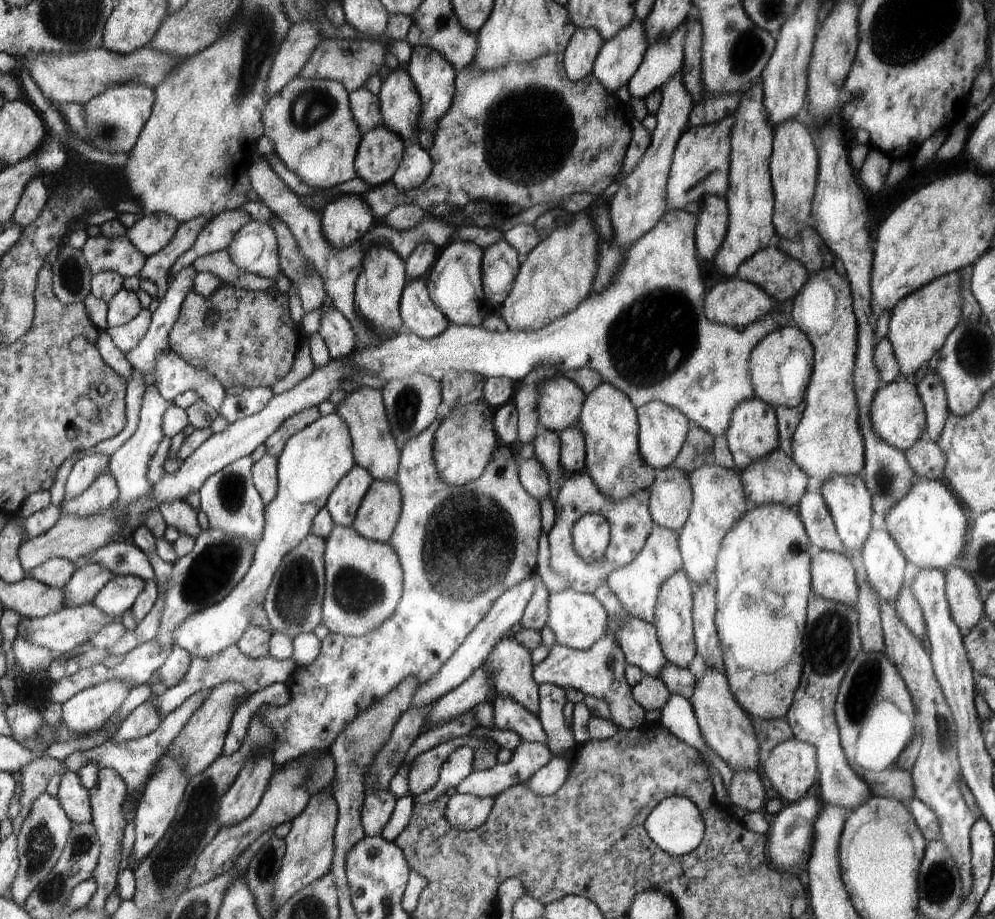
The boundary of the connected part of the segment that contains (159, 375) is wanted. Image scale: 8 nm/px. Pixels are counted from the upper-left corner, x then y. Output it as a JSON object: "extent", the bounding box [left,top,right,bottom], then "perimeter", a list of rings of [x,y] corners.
{"extent":[155,350,226,411],"perimeter":[[[172,350],[159,355],[155,383],[167,401],[172,401],[186,390],[194,390],[200,399],[218,411],[226,398],[226,388],[221,385],[217,376],[206,369],[198,369]]]}

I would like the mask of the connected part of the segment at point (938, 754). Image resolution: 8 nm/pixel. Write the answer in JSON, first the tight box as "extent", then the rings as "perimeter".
{"extent":[879,601,979,899],"perimeter":[[[880,601],[879,607],[883,641],[885,642],[883,652],[898,669],[912,697],[913,705],[918,710],[918,723],[923,743],[911,772],[914,794],[930,810],[933,810],[939,819],[941,839],[948,845],[956,863],[963,883],[964,899],[966,899],[973,884],[971,828],[979,817],[972,814],[969,806],[966,806],[958,788],[961,770],[957,757],[956,723],[949,704],[944,698],[940,683],[934,674],[930,655],[922,646],[922,641],[898,618],[892,602]]]}

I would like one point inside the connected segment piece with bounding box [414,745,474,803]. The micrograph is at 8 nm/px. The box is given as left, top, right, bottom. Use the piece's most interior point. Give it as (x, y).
(458, 765)

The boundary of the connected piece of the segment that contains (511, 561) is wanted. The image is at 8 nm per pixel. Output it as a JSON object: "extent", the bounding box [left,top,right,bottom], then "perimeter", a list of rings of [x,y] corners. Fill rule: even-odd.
{"extent":[260,420,542,767],"perimeter":[[[436,420],[429,430],[422,431],[420,434],[413,436],[400,448],[400,470],[397,474],[396,481],[398,486],[401,487],[401,516],[400,520],[397,522],[396,532],[393,533],[392,540],[389,541],[389,545],[393,547],[393,551],[402,561],[402,574],[406,574],[406,594],[401,594],[402,602],[398,601],[398,614],[393,614],[394,618],[390,617],[384,625],[380,625],[374,632],[365,634],[360,638],[328,633],[324,639],[321,640],[321,654],[316,657],[316,660],[308,666],[297,667],[294,670],[296,675],[292,675],[295,677],[288,682],[289,701],[281,707],[264,705],[260,716],[262,717],[263,723],[273,730],[278,740],[278,744],[273,748],[272,756],[274,763],[278,764],[280,767],[286,763],[290,763],[291,760],[295,760],[296,758],[301,758],[302,756],[312,754],[316,751],[322,752],[328,750],[329,746],[337,740],[338,736],[356,720],[360,712],[370,708],[372,705],[376,705],[378,701],[381,701],[382,697],[388,696],[388,694],[390,694],[398,684],[404,682],[406,678],[414,676],[419,680],[420,684],[422,684],[436,677],[445,662],[448,661],[465,642],[465,638],[488,616],[490,609],[496,604],[498,598],[506,591],[512,589],[513,586],[525,581],[528,577],[536,575],[538,538],[540,538],[540,533],[542,532],[541,504],[540,500],[535,499],[533,495],[525,489],[523,484],[520,484],[521,480],[518,480],[519,468],[516,468],[516,462],[514,462],[515,456],[512,456],[512,450],[506,448],[506,445],[498,446],[496,452],[493,453],[492,460],[488,464],[484,479],[479,485],[451,485],[450,483],[446,483],[438,474],[435,458],[433,457],[433,442],[436,440],[436,428],[438,425],[440,425],[440,421]]]}

